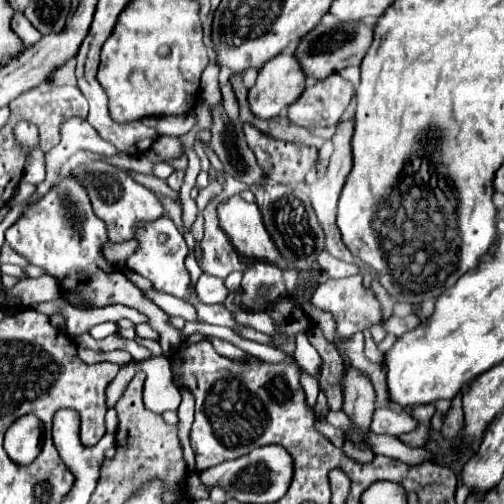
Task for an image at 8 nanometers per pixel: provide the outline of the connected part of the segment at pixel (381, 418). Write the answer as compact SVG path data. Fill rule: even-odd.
M377 408L373 414L371 430L377 434L399 436L411 432L418 427L418 421L404 412L396 412L392 408Z

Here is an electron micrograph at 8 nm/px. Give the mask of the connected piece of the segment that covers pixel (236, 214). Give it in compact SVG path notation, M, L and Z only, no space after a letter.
M233 196L225 204L219 204L217 212L223 232L231 238L231 244L241 256L267 262L281 260L281 252L273 238L269 238L255 202L245 202L241 196Z

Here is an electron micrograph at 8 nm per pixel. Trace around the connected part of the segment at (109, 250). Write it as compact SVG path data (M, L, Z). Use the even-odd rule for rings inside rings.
M137 240L121 242L121 244L107 242L105 246L107 246L107 248L105 248L105 256L107 256L107 260L109 260L109 262L113 260L113 264L119 266L119 264L125 264L125 260L139 248L139 242L137 242Z

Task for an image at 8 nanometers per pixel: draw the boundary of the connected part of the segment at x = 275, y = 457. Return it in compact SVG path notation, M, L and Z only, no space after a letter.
M259 446L251 454L211 466L199 474L205 486L221 484L227 490L243 490L243 496L249 496L249 502L277 502L281 496L285 496L291 476L293 458L289 458L289 452L281 450L281 446Z

